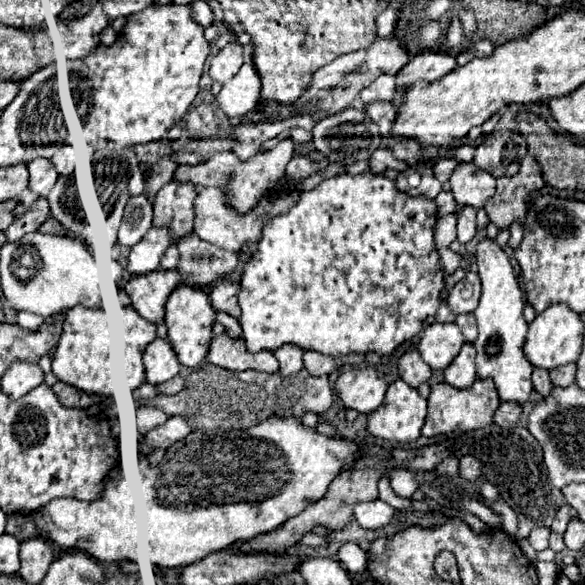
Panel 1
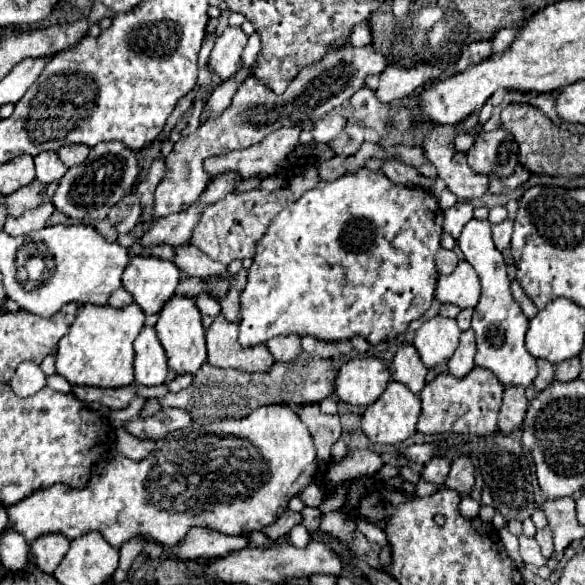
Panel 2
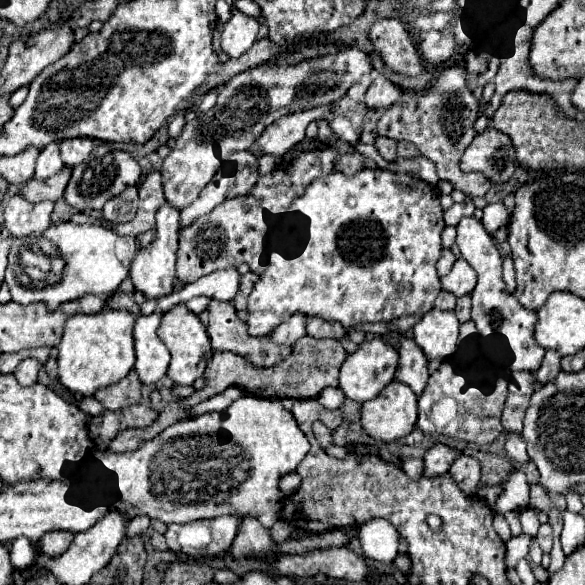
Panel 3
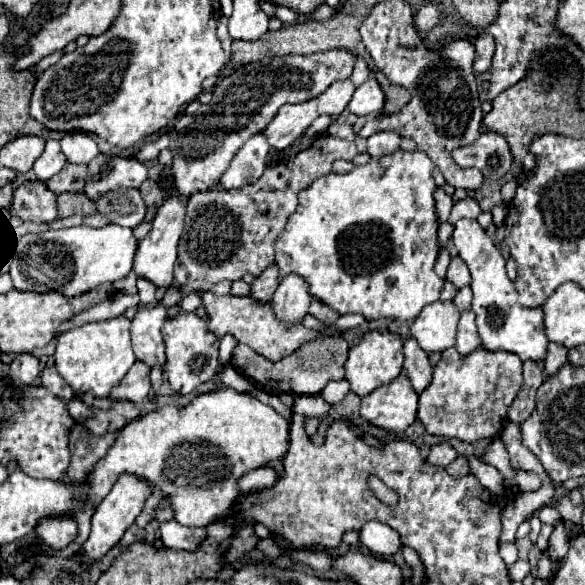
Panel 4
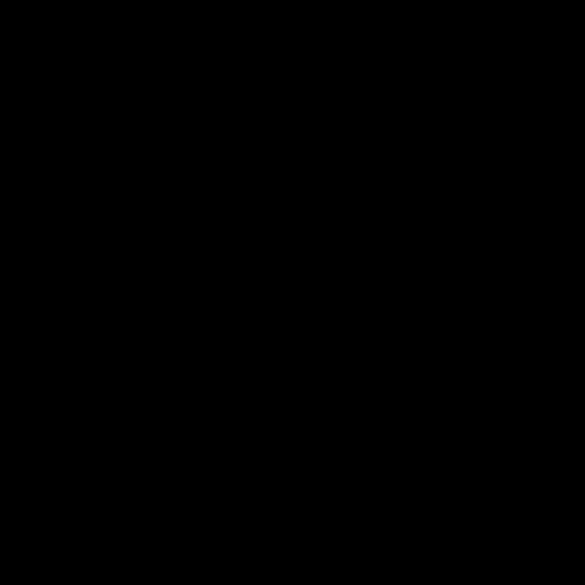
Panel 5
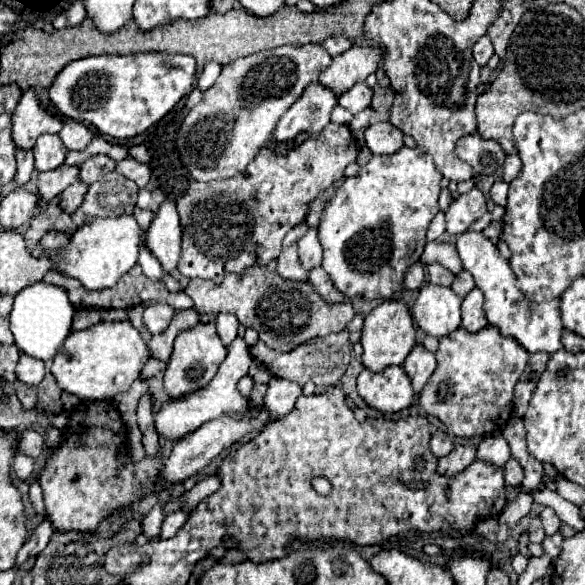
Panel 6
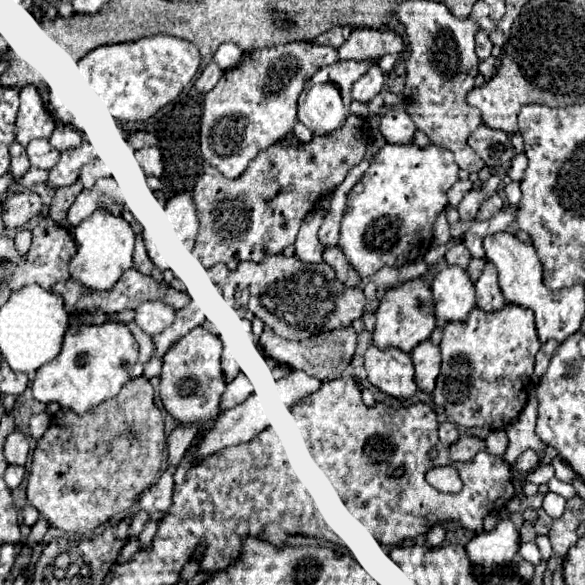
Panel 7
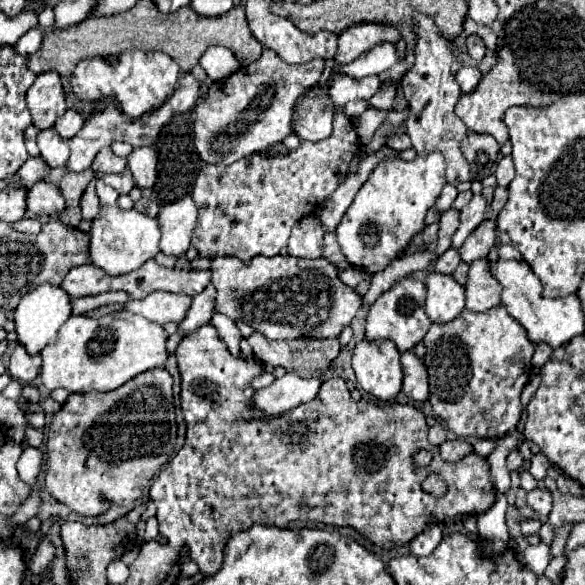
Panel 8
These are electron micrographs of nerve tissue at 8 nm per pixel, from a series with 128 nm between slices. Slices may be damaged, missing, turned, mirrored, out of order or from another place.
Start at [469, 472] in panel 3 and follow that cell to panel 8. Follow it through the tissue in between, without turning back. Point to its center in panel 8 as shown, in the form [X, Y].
[452, 451]

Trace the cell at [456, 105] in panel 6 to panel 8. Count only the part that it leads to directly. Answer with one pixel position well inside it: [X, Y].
[432, 93]

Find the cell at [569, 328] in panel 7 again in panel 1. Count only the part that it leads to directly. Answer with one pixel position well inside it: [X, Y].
[500, 356]

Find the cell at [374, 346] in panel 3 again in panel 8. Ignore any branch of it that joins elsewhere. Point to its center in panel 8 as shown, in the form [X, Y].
[399, 316]

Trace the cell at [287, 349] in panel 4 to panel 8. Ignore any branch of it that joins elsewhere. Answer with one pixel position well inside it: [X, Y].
[286, 298]

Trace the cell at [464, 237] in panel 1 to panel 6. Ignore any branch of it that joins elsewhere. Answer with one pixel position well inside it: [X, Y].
[468, 207]

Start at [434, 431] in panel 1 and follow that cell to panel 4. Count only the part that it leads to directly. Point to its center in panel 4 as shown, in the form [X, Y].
[469, 400]

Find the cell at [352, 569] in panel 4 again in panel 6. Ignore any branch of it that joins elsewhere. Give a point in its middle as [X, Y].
[413, 583]

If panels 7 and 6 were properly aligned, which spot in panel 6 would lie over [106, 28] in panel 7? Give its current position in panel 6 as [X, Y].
[92, 38]

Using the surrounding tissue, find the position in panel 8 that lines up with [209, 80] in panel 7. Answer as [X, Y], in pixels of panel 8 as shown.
[195, 91]

